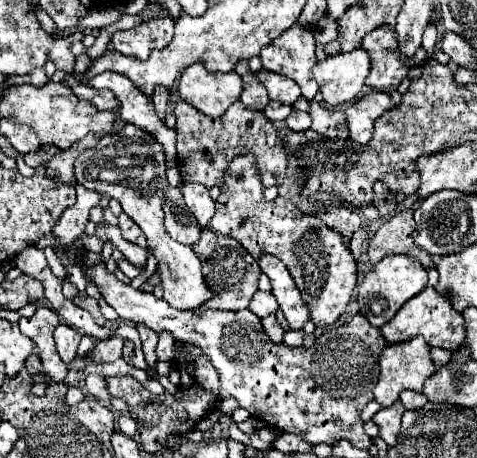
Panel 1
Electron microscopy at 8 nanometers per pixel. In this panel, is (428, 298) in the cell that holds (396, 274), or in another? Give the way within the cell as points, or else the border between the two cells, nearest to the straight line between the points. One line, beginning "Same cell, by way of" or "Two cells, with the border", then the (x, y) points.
Two cells, with the border (380, 329), (384, 327), (384, 324), (394, 319), (394, 316), (401, 311), (402, 306), (408, 303), (408, 300), (417, 296), (424, 288), (429, 286)

